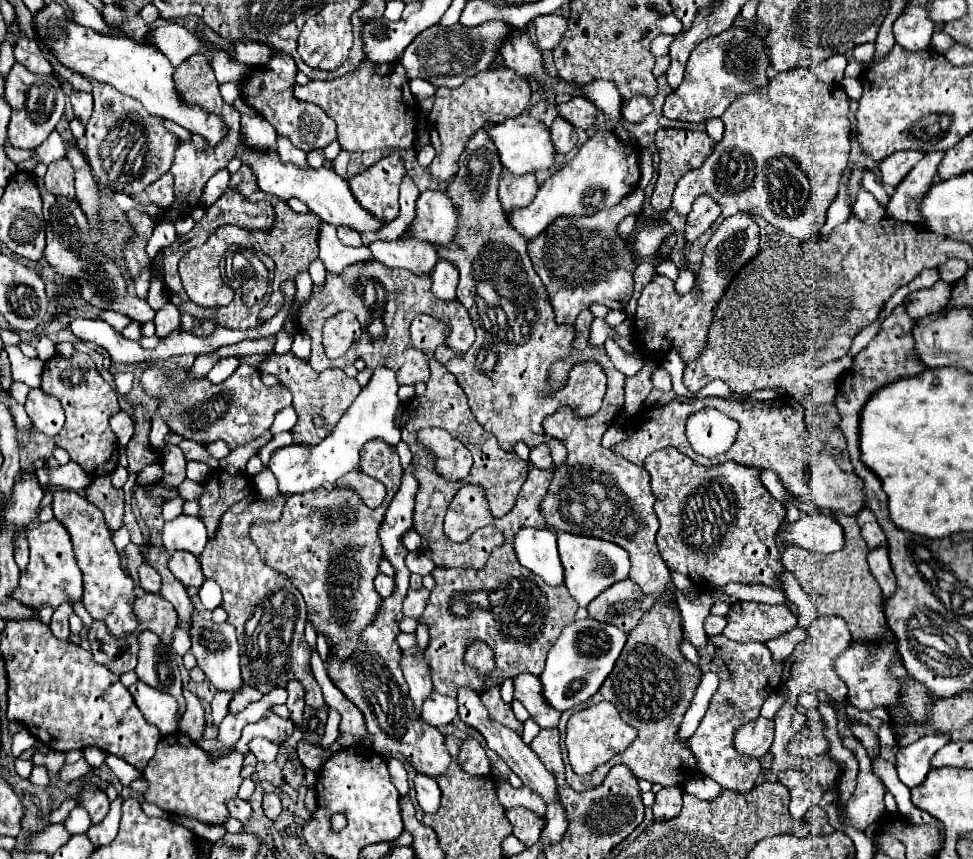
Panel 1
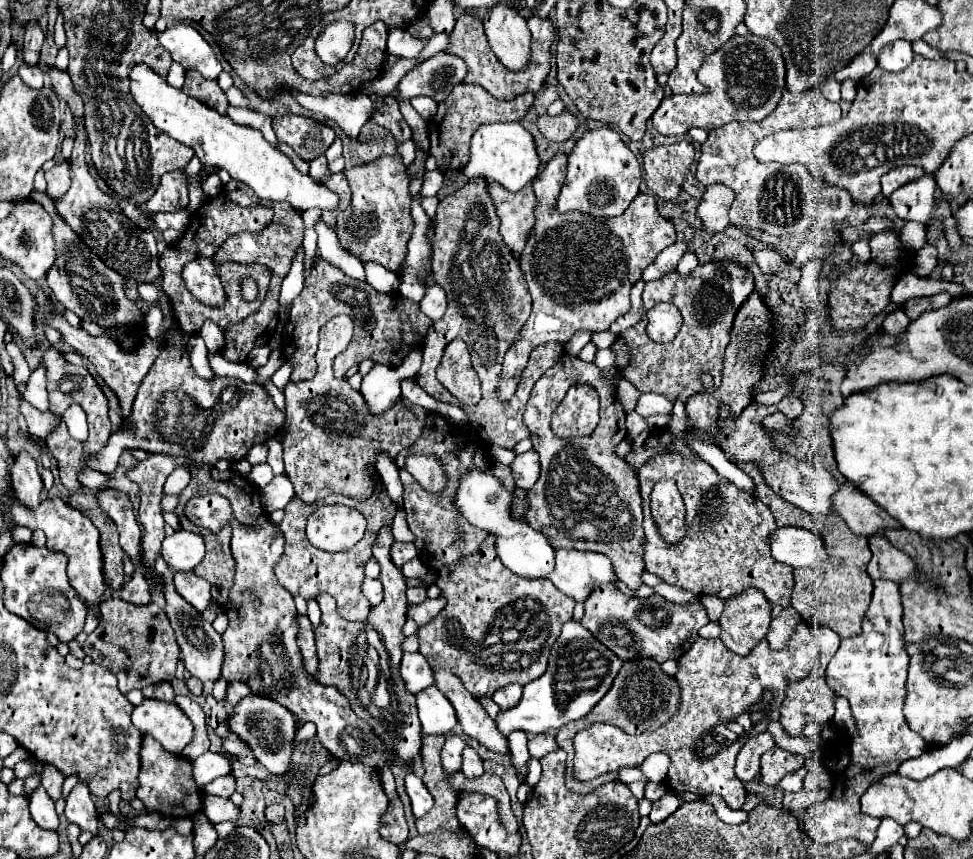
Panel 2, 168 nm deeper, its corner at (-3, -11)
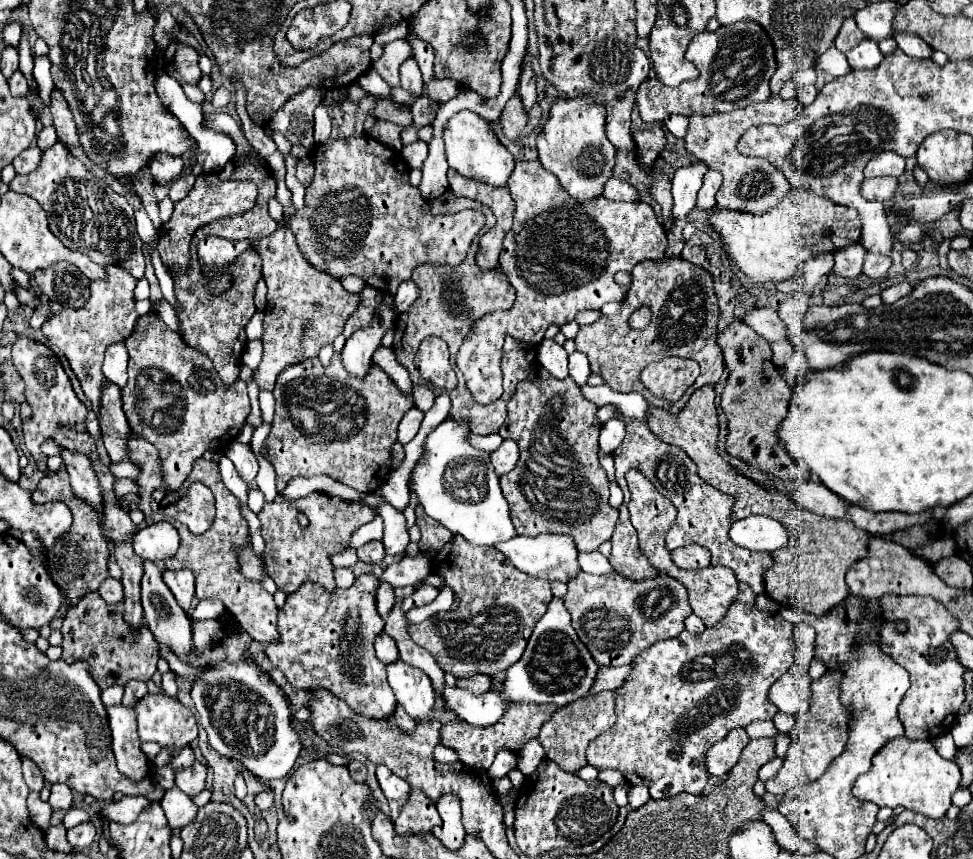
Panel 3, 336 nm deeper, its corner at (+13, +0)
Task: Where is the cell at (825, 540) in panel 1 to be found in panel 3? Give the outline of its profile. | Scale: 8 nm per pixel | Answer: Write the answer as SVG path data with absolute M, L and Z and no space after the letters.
M748 516L744 520L736 520L728 536L736 546L762 552L772 552L788 544L788 534L784 528L766 516Z

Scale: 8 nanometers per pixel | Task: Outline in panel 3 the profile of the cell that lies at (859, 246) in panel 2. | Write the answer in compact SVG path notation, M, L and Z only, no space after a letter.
M852 246L844 248L844 252L834 252L834 268L832 274L856 280L862 274L862 264L866 260L866 252L862 246Z

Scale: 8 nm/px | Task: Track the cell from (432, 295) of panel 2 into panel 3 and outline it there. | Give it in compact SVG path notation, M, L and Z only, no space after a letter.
M412 280L402 282L398 286L398 292L394 296L394 306L398 312L406 312L412 306L412 300L416 300L416 286Z

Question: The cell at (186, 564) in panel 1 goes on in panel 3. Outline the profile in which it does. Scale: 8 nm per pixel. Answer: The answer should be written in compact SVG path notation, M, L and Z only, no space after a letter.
M164 570L164 582L174 594L176 602L184 612L190 610L190 602L194 598L194 576L188 570Z

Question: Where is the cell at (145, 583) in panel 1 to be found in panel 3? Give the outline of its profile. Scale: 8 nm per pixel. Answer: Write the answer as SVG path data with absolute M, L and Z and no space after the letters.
M106 578L100 588L98 588L98 594L108 602L108 604L118 604L122 602L122 584L120 580L114 580L114 578Z

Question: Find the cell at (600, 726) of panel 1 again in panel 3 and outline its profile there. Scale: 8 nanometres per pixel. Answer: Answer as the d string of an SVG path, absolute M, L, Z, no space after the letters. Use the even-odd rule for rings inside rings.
M740 602L728 608L718 626L706 628L698 636L684 630L672 640L660 640L648 646L630 662L632 670L614 694L616 724L588 744L588 764L598 770L614 768L626 776L638 776L648 786L654 800L672 798L680 792L702 794L708 782L708 772L704 772L704 752L732 728L744 728L754 720L774 718L778 708L768 700L768 690L792 666L794 650L796 644L790 622L778 612L764 612L758 610L756 604ZM688 674L706 674L706 678L692 682L688 680Z

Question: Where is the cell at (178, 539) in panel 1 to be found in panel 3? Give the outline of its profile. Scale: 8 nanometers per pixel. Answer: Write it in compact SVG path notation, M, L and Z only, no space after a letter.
M156 522L152 526L146 526L132 540L134 552L142 560L152 560L152 562L162 562L174 556L178 544L180 544L178 532L170 522Z

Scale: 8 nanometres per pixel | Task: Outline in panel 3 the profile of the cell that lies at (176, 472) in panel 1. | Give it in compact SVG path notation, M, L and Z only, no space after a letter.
M144 560L144 576L142 576L142 608L144 608L144 620L148 624L148 630L154 634L156 642L160 646L168 646L178 658L184 660L188 656L192 646L192 626L188 614L182 612L182 608L176 604L172 592L162 580L162 568L158 568L154 562Z

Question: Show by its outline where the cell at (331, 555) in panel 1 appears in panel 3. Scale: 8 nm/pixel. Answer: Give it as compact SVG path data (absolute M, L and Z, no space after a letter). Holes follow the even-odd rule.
M312 492L306 498L300 500L286 500L282 496L276 496L272 504L264 504L264 510L260 512L262 522L262 536L266 540L266 552L264 552L264 564L268 576L276 582L278 590L284 590L286 594L292 594L298 590L302 582L320 582L328 592L336 590L336 584L332 580L332 554L340 552L340 544L346 544L354 530L360 528L360 524L366 524L372 520L374 510L364 504L346 502L338 496L324 496L320 492ZM302 510L310 516L310 526L300 528L296 520L296 512Z

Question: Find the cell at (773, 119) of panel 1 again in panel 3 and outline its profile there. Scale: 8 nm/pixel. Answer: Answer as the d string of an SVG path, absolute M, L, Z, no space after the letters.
M778 96L768 98L766 102L756 102L746 106L744 110L734 110L730 114L712 114L712 116L690 116L690 126L686 134L686 150L708 164L708 168L718 170L724 176L724 182L716 194L716 204L720 208L732 208L732 210L744 210L744 212L766 212L768 208L774 208L792 188L772 164L764 164L762 158L750 158L742 156L736 150L736 144L742 136L742 132L748 130L748 126L754 124L784 124L790 122L798 114L796 100L782 100Z

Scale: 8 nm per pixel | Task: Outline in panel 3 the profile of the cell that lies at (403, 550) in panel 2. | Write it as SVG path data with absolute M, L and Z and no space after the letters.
M370 542L370 544L364 544L356 550L358 554L358 560L362 562L368 562L368 564L378 564L384 560L386 552L384 552L384 546L380 542Z

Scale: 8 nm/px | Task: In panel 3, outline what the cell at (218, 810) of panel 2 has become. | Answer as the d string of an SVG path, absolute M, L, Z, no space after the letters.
M194 760L194 764L190 768L184 768L184 770L178 770L176 772L176 786L188 794L188 796L194 796L198 792L204 790L204 780L206 780L206 764Z

